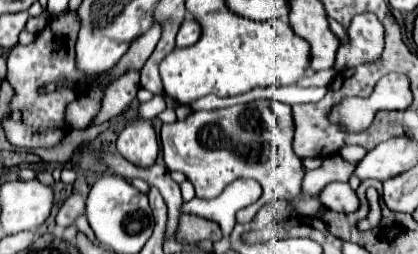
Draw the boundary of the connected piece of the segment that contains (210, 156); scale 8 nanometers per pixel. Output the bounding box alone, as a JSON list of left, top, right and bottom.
[162,100,304,223]

